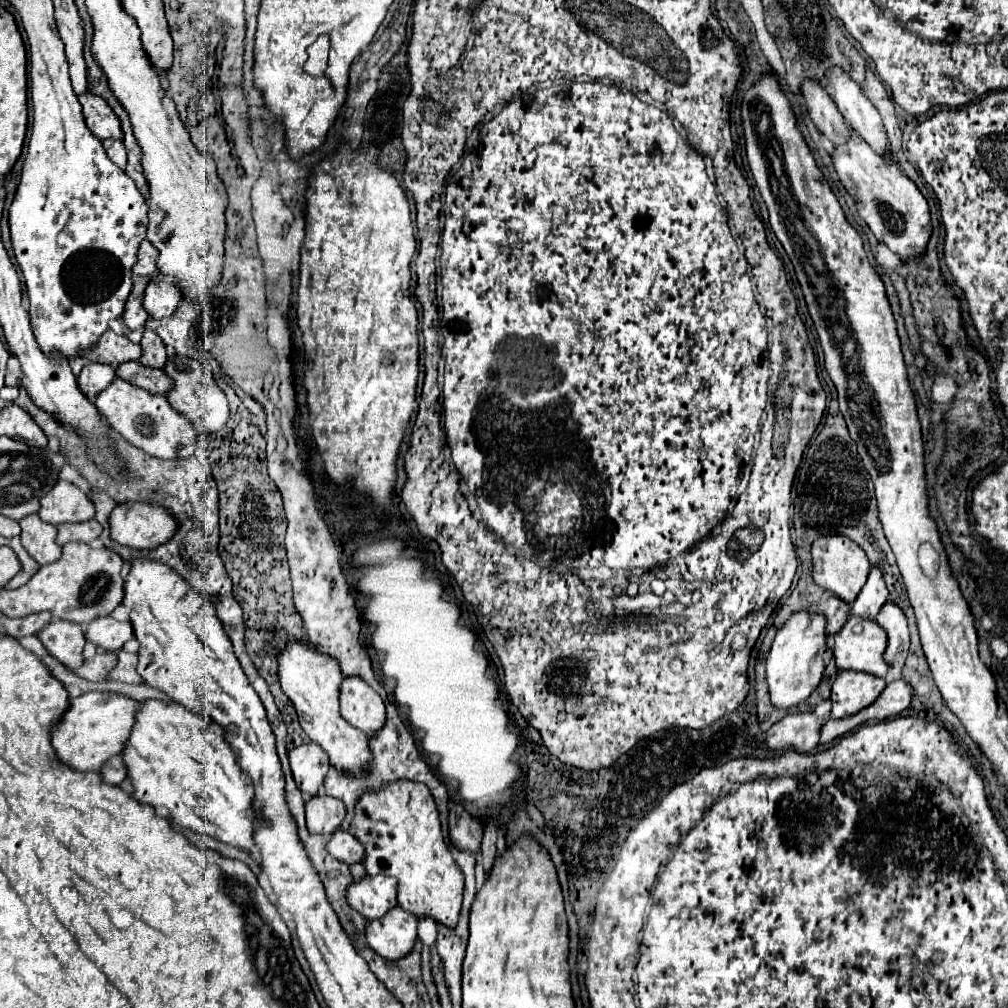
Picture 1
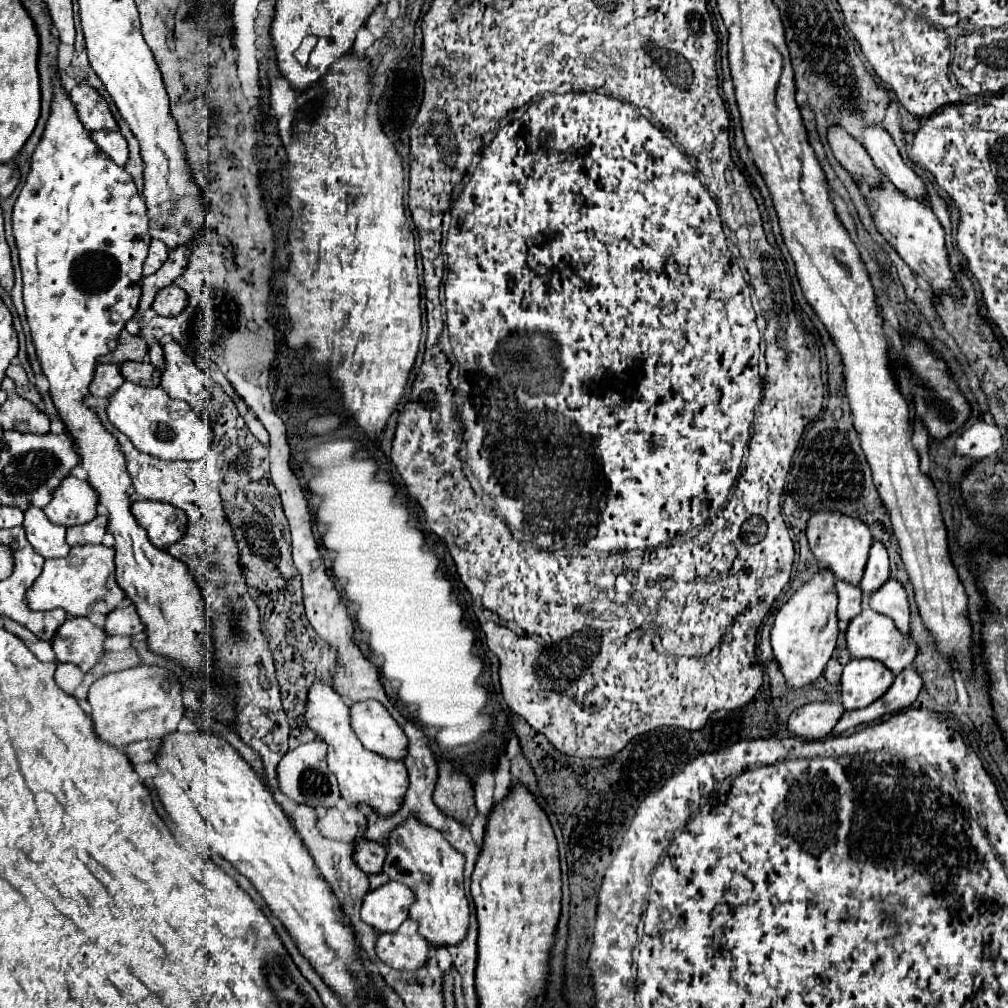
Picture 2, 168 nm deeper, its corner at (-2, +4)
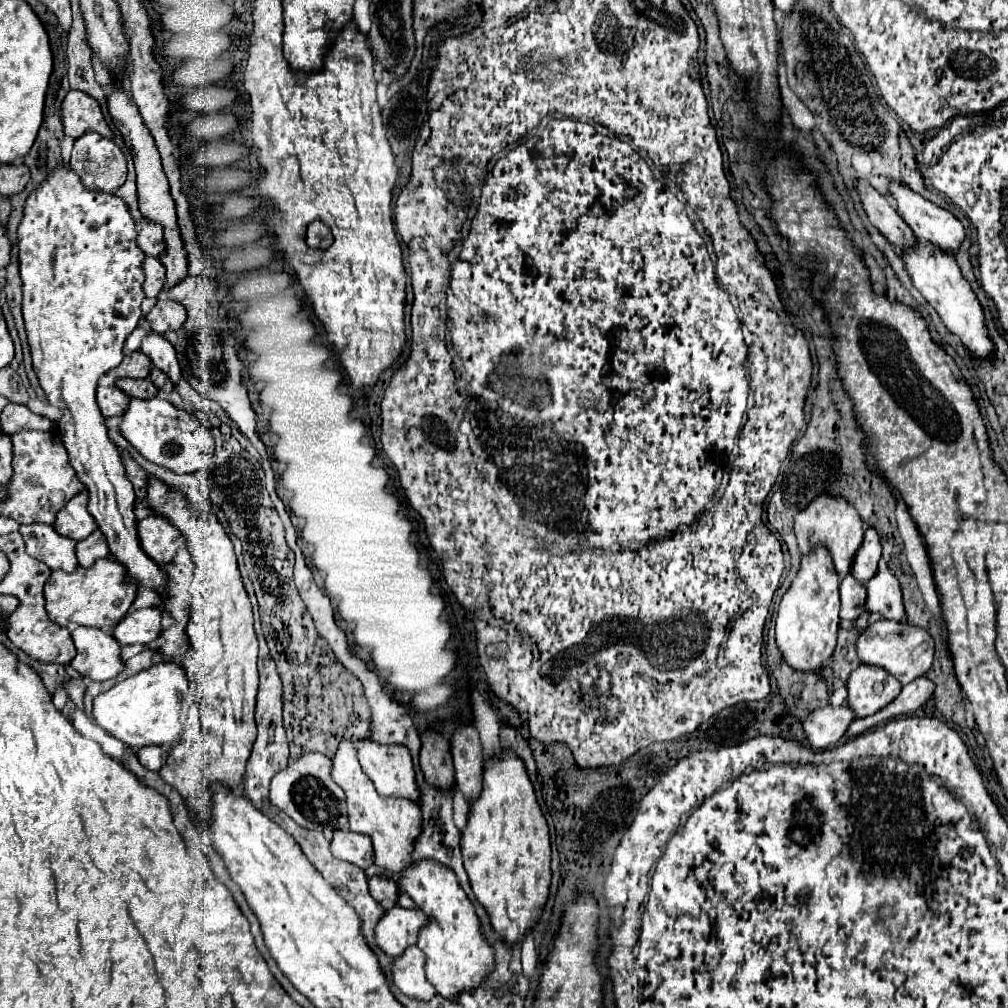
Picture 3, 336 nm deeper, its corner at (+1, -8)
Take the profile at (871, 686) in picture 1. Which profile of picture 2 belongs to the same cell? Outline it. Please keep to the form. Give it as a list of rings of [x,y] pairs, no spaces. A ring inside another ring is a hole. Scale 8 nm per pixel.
[[[851,660],[841,674],[841,702],[845,710],[865,708],[887,692],[893,672],[875,660]]]

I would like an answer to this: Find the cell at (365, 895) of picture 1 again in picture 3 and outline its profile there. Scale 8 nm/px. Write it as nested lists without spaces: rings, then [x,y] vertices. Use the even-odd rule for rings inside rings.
[[[392,906],[376,926],[376,942],[388,956],[398,958],[406,948],[416,944],[420,928],[426,926],[426,922],[428,918],[420,908],[406,910]]]

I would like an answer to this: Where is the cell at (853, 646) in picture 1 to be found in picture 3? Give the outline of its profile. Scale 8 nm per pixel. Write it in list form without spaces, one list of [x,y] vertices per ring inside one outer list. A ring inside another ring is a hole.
[[[878,620],[870,624],[858,638],[858,656],[862,662],[880,666],[888,670],[894,678],[898,678],[902,684],[908,684],[930,670],[934,660],[934,638],[928,630],[920,626],[910,626],[908,622]]]

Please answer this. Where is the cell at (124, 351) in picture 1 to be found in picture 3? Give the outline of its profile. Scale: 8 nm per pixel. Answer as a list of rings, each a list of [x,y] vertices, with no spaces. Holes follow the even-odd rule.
[[[140,350],[136,352],[124,352],[124,360],[112,370],[112,374],[116,378],[138,378],[138,380],[144,380],[148,378],[152,370],[152,362],[146,354],[142,354]]]

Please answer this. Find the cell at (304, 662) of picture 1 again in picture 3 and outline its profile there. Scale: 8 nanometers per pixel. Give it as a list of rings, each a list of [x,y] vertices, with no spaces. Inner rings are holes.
[[[350,740],[340,742],[340,748],[334,756],[332,780],[348,796],[350,830],[372,838],[376,866],[380,866],[382,870],[388,870],[388,872],[402,872],[406,866],[410,866],[414,842],[418,840],[418,834],[422,834],[422,812],[420,812],[418,804],[408,802],[404,798],[380,798],[376,794],[370,778],[362,772],[358,758],[356,758],[356,748]]]

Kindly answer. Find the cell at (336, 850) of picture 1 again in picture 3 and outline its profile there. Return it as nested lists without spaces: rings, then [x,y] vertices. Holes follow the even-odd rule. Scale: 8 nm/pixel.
[[[372,876],[370,880],[368,880],[368,884],[370,884],[370,894],[374,896],[374,900],[376,902],[392,902],[392,904],[396,904],[396,900],[398,900],[398,886],[396,886],[396,882],[394,880],[388,880],[386,876]]]

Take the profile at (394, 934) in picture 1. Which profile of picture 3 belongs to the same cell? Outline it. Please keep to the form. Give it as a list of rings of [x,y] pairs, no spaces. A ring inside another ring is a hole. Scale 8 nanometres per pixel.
[[[410,946],[400,958],[394,960],[394,984],[406,994],[408,998],[428,1002],[434,998],[434,986],[426,980],[424,974],[424,954],[416,946]]]

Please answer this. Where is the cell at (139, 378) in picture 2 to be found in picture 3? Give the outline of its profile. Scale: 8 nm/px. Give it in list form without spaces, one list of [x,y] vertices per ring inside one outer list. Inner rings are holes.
[[[118,378],[114,386],[118,386],[122,392],[126,392],[132,398],[154,398],[158,394],[158,388],[152,384],[152,380]]]

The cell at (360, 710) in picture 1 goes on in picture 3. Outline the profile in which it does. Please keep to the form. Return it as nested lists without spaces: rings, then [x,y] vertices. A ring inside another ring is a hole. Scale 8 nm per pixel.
[[[360,740],[356,742],[356,748],[360,766],[366,776],[370,776],[380,796],[420,802],[420,790],[406,746],[382,746],[372,740]]]

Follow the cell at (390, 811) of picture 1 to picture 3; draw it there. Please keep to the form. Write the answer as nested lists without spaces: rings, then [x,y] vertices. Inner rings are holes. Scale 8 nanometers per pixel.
[[[422,860],[400,874],[400,890],[428,916],[428,926],[420,932],[418,948],[426,954],[426,978],[436,992],[456,1002],[462,992],[482,986],[494,970],[494,948],[484,938],[474,904],[470,904],[466,892],[460,888],[456,874],[440,862]]]

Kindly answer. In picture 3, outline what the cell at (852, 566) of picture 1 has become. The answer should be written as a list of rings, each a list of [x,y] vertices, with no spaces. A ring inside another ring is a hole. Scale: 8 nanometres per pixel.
[[[822,492],[794,516],[794,532],[802,554],[808,554],[814,546],[826,546],[832,554],[838,576],[844,578],[850,574],[854,554],[862,544],[864,522],[860,520],[860,514],[854,510],[854,506],[850,506],[850,502],[846,502],[842,496]]]

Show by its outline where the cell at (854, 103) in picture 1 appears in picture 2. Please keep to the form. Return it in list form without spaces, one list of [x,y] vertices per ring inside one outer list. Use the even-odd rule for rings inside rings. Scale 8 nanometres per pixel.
[[[881,124],[863,128],[863,146],[873,158],[873,164],[881,170],[885,178],[889,178],[897,186],[897,190],[909,194],[911,198],[925,196],[925,186],[921,178],[911,166],[903,162],[891,134]]]

